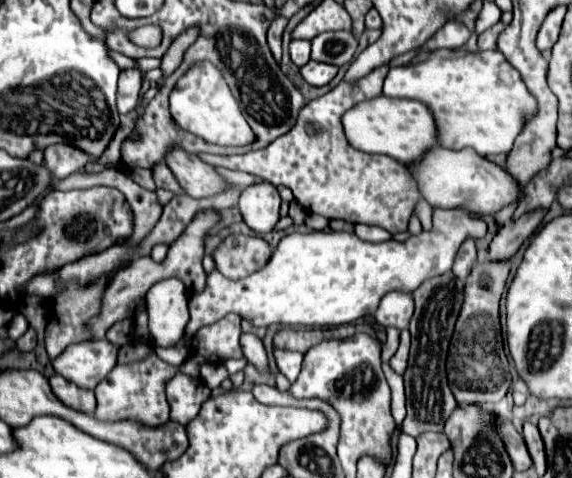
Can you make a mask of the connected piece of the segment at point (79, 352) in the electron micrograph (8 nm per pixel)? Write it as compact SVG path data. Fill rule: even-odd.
M108 339L74 343L54 361L54 369L78 387L94 389L114 369L118 351Z

